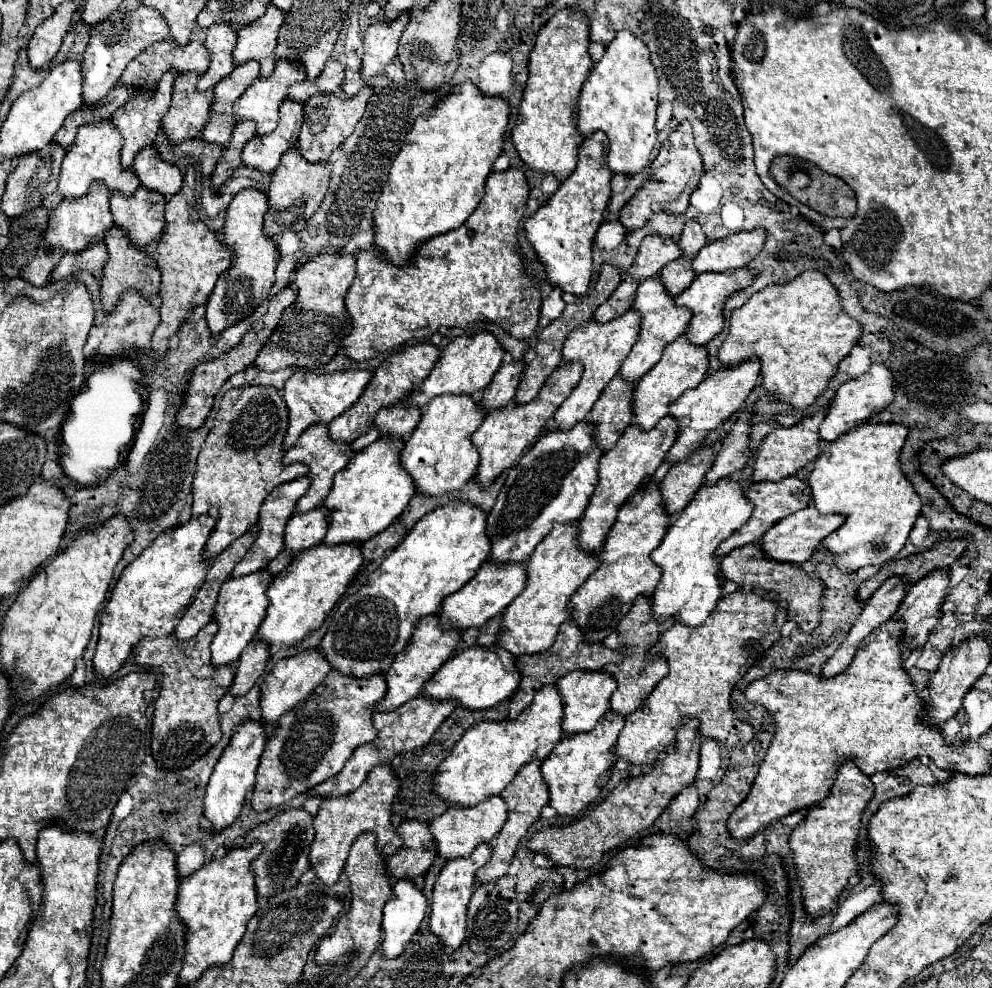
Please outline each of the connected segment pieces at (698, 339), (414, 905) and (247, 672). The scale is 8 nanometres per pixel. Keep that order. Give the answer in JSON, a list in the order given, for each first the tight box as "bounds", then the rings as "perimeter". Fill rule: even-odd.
[{"bounds":[675,268,759,344],"perimeter":[[[737,268],[737,270],[727,270],[727,272],[705,272],[705,274],[697,274],[693,284],[681,292],[675,302],[679,306],[687,306],[693,310],[693,318],[687,326],[687,338],[693,344],[707,344],[715,334],[719,334],[723,330],[723,306],[727,302],[727,298],[747,286],[753,284],[755,276],[759,272],[751,270],[751,268]]]},{"bounds":[381,878,427,958],"perimeter":[[[403,878],[393,884],[393,896],[383,908],[381,946],[385,958],[397,958],[405,950],[425,918],[427,904],[423,890],[419,890],[413,880]]]},{"bounds":[231,640,269,696],"perimeter":[[[251,640],[249,646],[241,652],[239,660],[235,662],[235,678],[231,684],[233,696],[243,696],[251,690],[255,680],[263,674],[269,660],[269,646],[263,640]]]}]

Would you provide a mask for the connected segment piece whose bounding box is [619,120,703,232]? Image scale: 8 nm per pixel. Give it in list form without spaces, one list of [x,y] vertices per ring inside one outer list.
[[[683,120],[681,124],[675,126],[675,130],[663,142],[657,158],[649,166],[647,180],[635,192],[635,196],[623,206],[619,220],[631,232],[635,228],[641,228],[657,210],[667,210],[667,212],[675,212],[675,214],[685,212],[689,206],[689,196],[695,190],[695,186],[699,184],[701,174],[703,174],[703,162],[701,162],[699,150],[695,148],[695,142],[693,142],[693,128],[691,128],[689,120]]]

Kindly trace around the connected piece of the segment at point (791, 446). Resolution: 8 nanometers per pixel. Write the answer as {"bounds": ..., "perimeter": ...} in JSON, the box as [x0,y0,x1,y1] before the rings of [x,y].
{"bounds":[753,408,827,482],"perimeter":[[[823,408],[821,412],[817,412],[815,416],[809,416],[803,422],[797,422],[791,428],[777,428],[773,430],[759,446],[757,450],[757,458],[755,458],[755,470],[753,470],[753,480],[755,482],[763,482],[763,480],[771,480],[771,482],[779,482],[787,476],[795,476],[797,470],[801,470],[805,464],[813,462],[819,456],[819,426],[823,422],[827,414],[827,408]]]}

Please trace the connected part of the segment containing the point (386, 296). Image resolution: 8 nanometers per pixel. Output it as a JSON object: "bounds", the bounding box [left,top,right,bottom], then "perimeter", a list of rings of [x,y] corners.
{"bounds":[343,168,541,360],"perimeter":[[[507,168],[503,172],[491,172],[489,178],[487,178],[487,186],[485,186],[485,196],[481,200],[481,204],[475,208],[475,212],[465,220],[465,224],[461,224],[459,228],[451,230],[451,232],[445,232],[445,234],[439,234],[439,236],[433,236],[429,240],[425,240],[421,246],[415,248],[413,252],[413,260],[409,260],[407,264],[403,266],[397,266],[397,264],[389,264],[389,260],[385,260],[385,256],[381,256],[381,250],[377,246],[371,246],[369,250],[363,250],[357,254],[357,276],[345,296],[345,306],[347,306],[347,312],[353,320],[353,330],[351,334],[343,340],[343,348],[347,352],[347,356],[351,360],[369,360],[369,358],[375,358],[377,354],[389,350],[389,348],[395,348],[395,346],[401,346],[403,342],[407,340],[425,340],[429,338],[431,334],[435,334],[439,328],[451,328],[451,326],[461,326],[461,328],[467,328],[469,324],[475,324],[475,322],[495,322],[499,324],[501,328],[509,330],[511,336],[515,338],[531,338],[537,330],[537,324],[539,324],[539,314],[541,314],[541,288],[539,284],[531,284],[531,278],[525,274],[525,264],[523,264],[523,258],[519,254],[519,240],[517,240],[517,228],[519,228],[519,222],[521,222],[521,216],[525,214],[525,206],[527,206],[527,198],[529,198],[529,184],[527,184],[527,178],[523,174],[521,168]]]}

